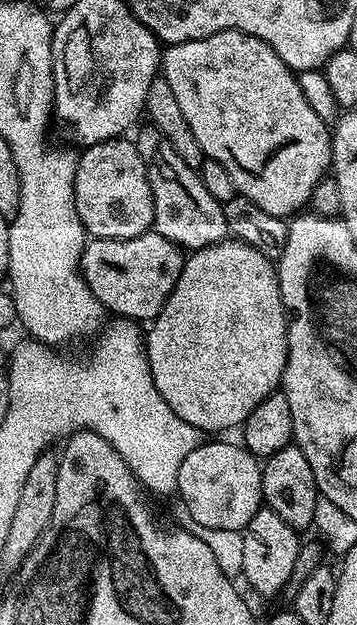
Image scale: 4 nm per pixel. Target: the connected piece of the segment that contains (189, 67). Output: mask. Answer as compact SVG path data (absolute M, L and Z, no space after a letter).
M238 30L215 32L203 40L187 40L166 45L160 55L159 70L167 80L167 84L171 84L171 92L175 96L175 101L183 111L187 124L191 124L191 132L195 132L195 140L199 140L199 148L205 153L206 159L217 161L226 169L227 176L233 181L233 187L240 197L251 200L259 208L263 208L263 212L271 212L277 218L296 215L310 201L312 190L322 178L326 177L333 160L331 130L323 120L319 120L319 116L315 116L315 110L311 108L311 104L307 104L307 98L303 96L303 90L297 83L297 74L290 70L287 64L283 64L279 56L275 56L275 52L268 44Z

